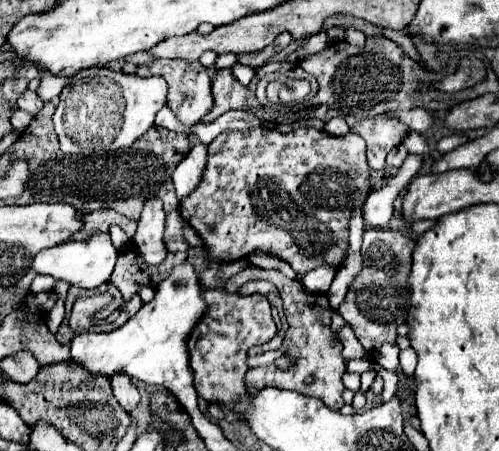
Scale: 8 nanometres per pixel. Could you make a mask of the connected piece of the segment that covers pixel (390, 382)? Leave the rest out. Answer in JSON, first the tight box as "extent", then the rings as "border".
{"extent":[373,363,398,403],"border":[[[378,363],[373,364],[373,368],[378,371],[378,374],[384,381],[383,392],[380,395],[381,403],[386,403],[392,399],[398,388],[398,377],[395,372],[388,371]]]}

